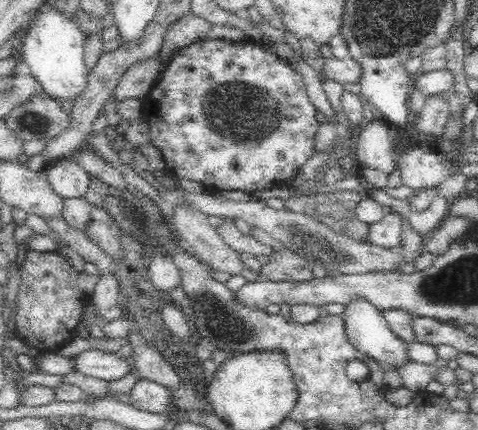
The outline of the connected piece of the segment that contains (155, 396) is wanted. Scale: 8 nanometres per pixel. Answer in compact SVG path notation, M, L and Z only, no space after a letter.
M139 378L130 390L132 406L149 412L163 412L171 402L170 388L149 380Z

